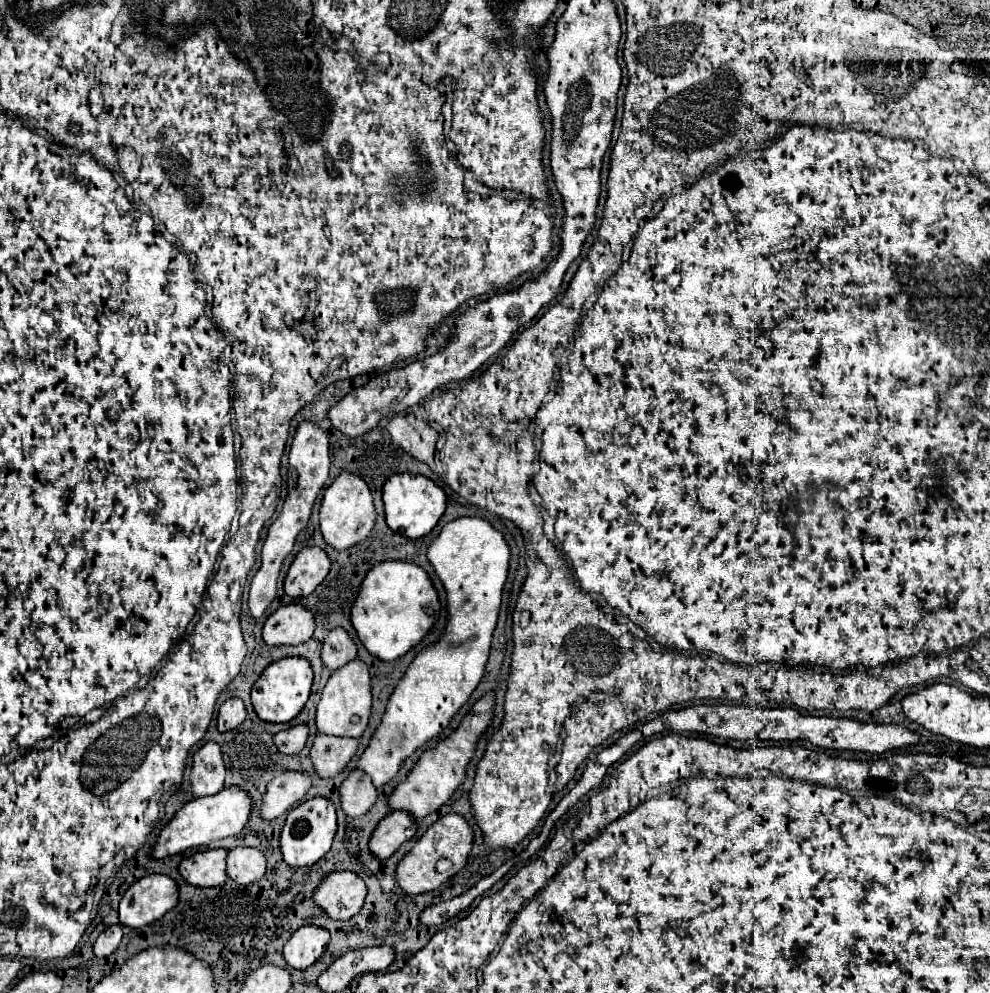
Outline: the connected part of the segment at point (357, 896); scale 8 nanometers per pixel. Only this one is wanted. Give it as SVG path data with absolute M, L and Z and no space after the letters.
M343 870L329 874L315 892L315 902L335 920L349 920L365 904L367 886L355 872Z

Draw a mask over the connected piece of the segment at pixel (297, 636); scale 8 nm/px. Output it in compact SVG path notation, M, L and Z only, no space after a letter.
M287 604L275 610L263 624L263 640L271 646L303 644L313 636L315 616L303 604Z

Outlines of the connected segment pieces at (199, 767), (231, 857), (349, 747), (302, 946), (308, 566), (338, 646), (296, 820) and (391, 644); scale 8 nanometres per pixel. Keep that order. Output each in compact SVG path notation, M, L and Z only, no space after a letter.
M207 742L193 756L191 788L197 798L217 794L225 782L225 764L221 746L217 742Z
M237 846L227 854L227 874L237 884L257 882L265 874L265 856L257 848Z
M317 734L311 746L311 760L321 778L337 776L355 756L359 738L345 736L321 736Z
M301 926L285 944L283 956L289 966L297 970L305 970L311 966L327 948L327 942L331 940L329 932L321 926Z
M313 546L303 548L287 572L283 584L285 594L289 594L291 598L311 594L325 580L329 568L331 560L323 548L313 548Z
M333 628L333 632L325 636L321 660L329 670L341 668L343 664L351 662L355 656L357 656L357 646L343 628Z
M315 796L307 802L299 804L297 808L293 808L287 814L287 820L285 820L285 826L281 832L283 860L293 868L313 866L317 860L321 860L329 852L335 832L337 832L337 812L329 798Z
M383 562L365 576L351 608L351 622L363 646L377 658L391 662L415 648L439 618L441 602L429 574L413 562Z

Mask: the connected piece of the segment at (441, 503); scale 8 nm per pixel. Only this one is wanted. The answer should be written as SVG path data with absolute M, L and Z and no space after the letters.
M395 474L383 486L383 502L385 502L389 528L407 538L417 540L417 538L427 536L437 526L439 518L445 512L447 496L433 480L421 474Z

